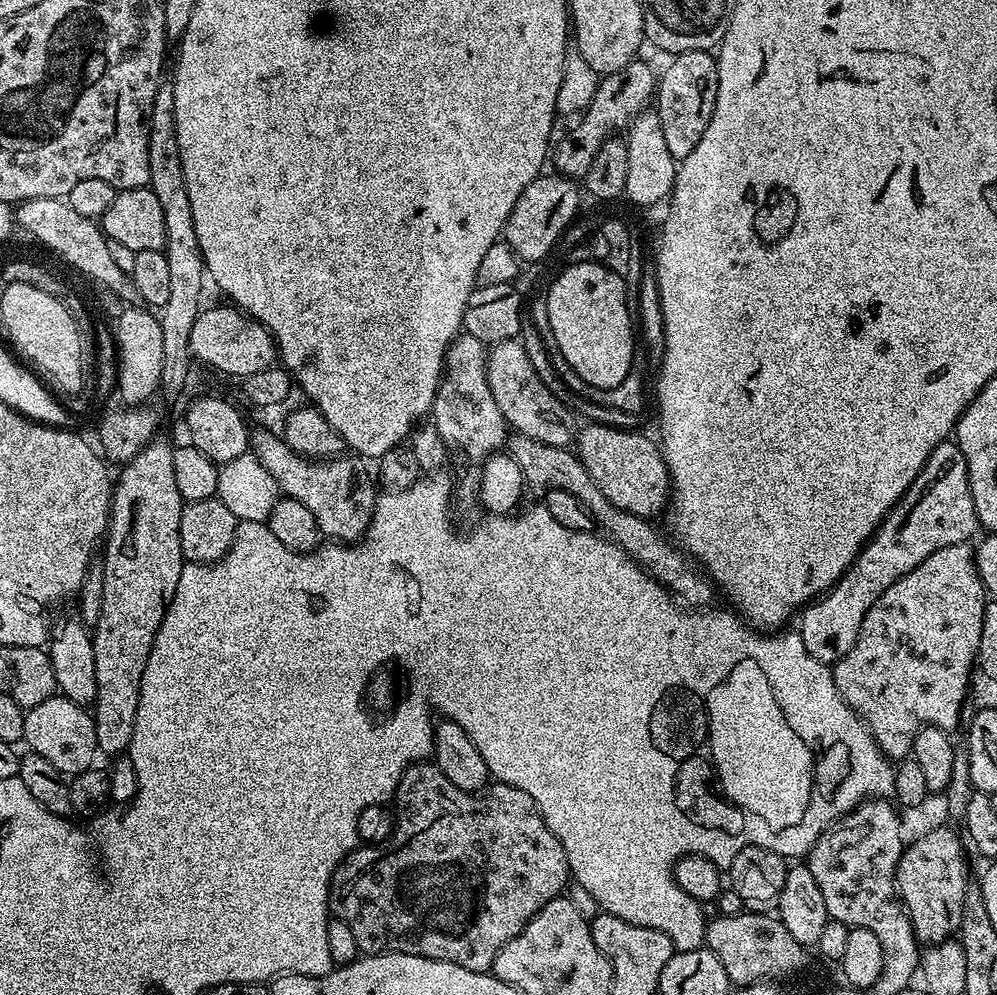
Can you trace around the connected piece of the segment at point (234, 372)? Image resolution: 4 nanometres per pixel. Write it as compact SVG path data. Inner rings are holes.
M235 306L228 308L205 307L196 315L194 330L190 330L190 350L197 365L205 364L216 372L243 378L271 367L278 349L268 328Z

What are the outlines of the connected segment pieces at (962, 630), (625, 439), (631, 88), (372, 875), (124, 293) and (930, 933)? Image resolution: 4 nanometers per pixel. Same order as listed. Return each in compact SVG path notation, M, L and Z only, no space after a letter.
M967 543L942 546L942 550L934 550L934 554L926 558L926 562L914 566L910 574L898 578L898 582L894 582L894 586L890 586L890 590L886 590L886 594L882 594L882 598L878 598L874 606L870 606L858 630L858 638L854 646L850 646L847 654L841 660L836 661L832 668L832 677L838 686L838 694L842 694L842 698L848 703L848 708L854 710L854 714L867 726L868 733L872 735L881 752L893 762L899 762L911 753L912 743L920 728L925 728L929 724L952 734L960 724L960 715L964 712L964 699L968 696L968 683L972 680L972 668L974 672L976 664L976 651L980 645L979 635L968 636L968 572L970 576L970 548L968 547Z
M585 423L585 428L575 433L574 451L594 478L594 486L606 494L606 498L621 512L635 516L653 518L665 511L670 500L670 481L668 467L660 453L659 443L637 430L627 427L612 427L606 424Z
M637 58L622 66L622 70L601 75L599 84L594 90L593 100L584 110L584 117L579 125L565 131L560 141L555 141L550 152L550 164L553 164L559 175L569 178L583 178L594 162L594 154L619 130L627 129L632 119L640 112L645 111L653 103L658 83L657 73L643 58Z
M432 762L411 764L405 770L396 787L395 804L395 820L391 836L383 844L357 846L336 868L336 873L332 876L332 887L328 889L328 906L331 915L337 920L346 922L346 926L350 926L350 930L354 933L354 942L358 942L361 953L370 956L377 956L383 952L414 954L422 958L454 962L466 970L488 972L494 958L498 958L498 950L502 950L502 946L506 946L510 938L518 935L532 921L534 914L538 914L538 910L546 906L546 902L557 899L567 889L570 873L566 850L562 850L562 842L554 838L550 826L546 826L530 794L499 782L489 783L488 787L479 794L458 790L458 786L454 786L454 782L450 782L450 778L446 778L446 774L442 774L442 770L438 770Z
M38 198L37 200L23 200L15 209L14 220L20 224L40 244L45 244L52 252L57 252L66 263L72 268L77 268L84 276L89 276L96 284L109 288L116 296L132 302L137 299L136 287L132 285L129 273L114 262L110 255L109 239L104 234L104 229L97 221L90 218L82 218L70 210L67 199L61 198Z
M932 828L929 832L922 833L913 844L911 841L905 847L904 853L900 855L896 871L896 894L904 903L904 909L908 912L914 934L921 945L941 944L943 940L959 933L964 898L970 891L968 856L964 853L965 841L961 840L948 828Z

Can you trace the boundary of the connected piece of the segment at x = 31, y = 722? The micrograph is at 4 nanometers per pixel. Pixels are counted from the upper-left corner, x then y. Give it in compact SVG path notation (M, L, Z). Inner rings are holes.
M62 695L46 698L24 714L23 743L42 758L47 758L65 777L71 778L97 763L98 749L94 734L93 713L85 705L70 702Z

